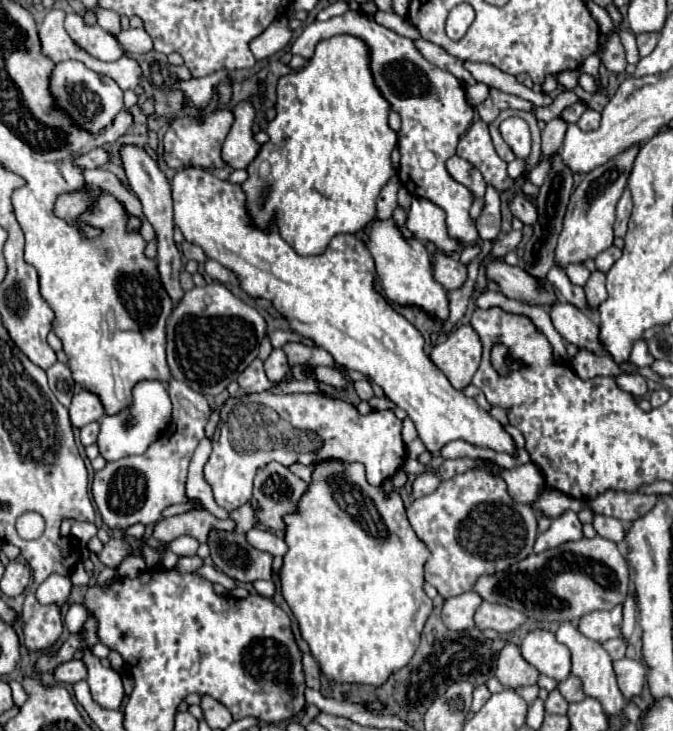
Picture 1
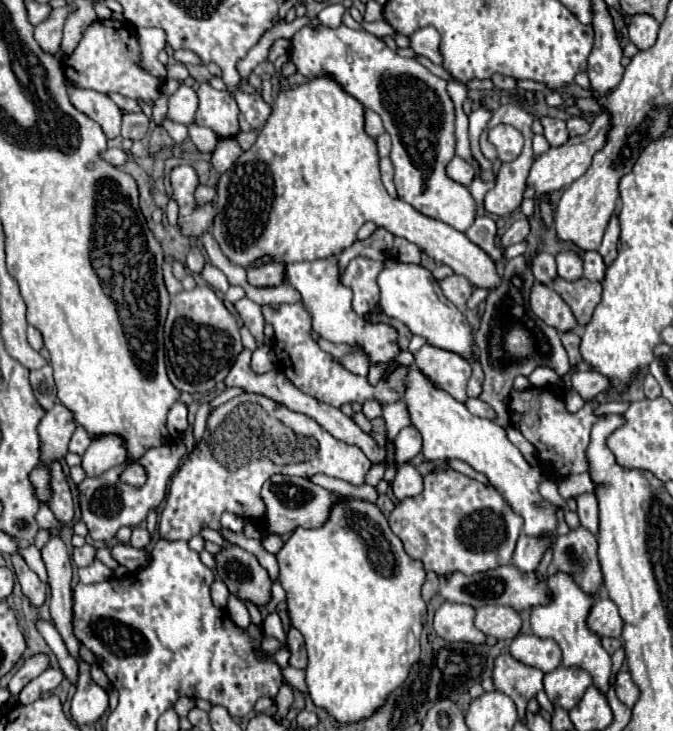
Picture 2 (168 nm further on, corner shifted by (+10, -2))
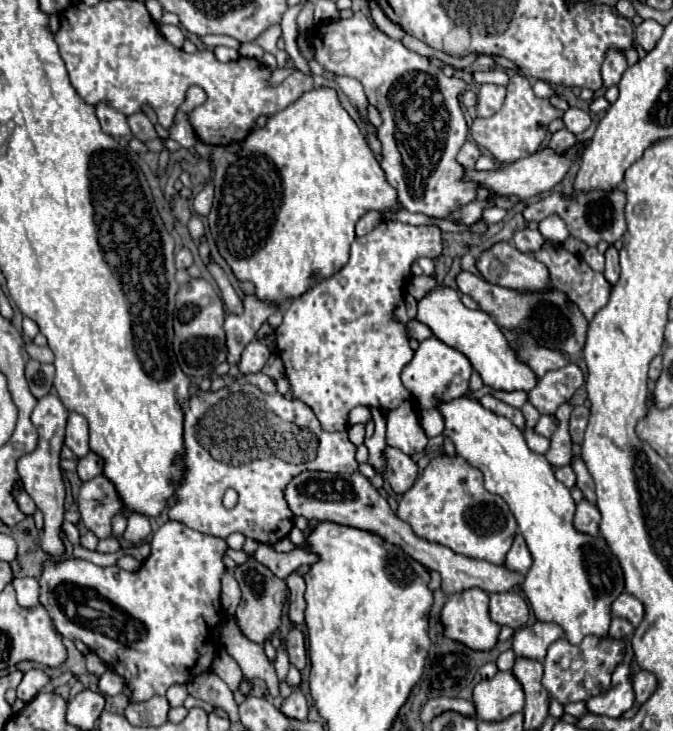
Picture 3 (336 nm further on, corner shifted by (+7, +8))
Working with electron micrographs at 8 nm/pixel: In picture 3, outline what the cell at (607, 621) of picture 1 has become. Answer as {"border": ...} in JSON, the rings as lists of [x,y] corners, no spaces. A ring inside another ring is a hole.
{"border":[[[622,594],[614,604],[612,604],[612,614],[614,616],[622,616],[626,620],[632,622],[632,626],[638,626],[644,618],[644,604],[634,598],[632,594]]]}

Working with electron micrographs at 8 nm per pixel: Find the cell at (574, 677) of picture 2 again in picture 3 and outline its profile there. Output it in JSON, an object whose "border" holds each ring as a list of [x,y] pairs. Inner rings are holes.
{"border":[[[586,636],[578,646],[572,646],[566,638],[560,638],[548,648],[548,654],[544,658],[542,686],[560,704],[570,704],[570,702],[580,702],[580,700],[586,702],[592,696],[602,694],[610,686],[612,672],[624,660],[624,654],[626,654],[626,644],[622,638]]]}

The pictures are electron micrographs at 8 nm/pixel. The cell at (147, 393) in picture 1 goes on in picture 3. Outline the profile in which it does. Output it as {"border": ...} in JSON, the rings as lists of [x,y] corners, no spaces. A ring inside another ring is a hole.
{"border":[[[90,452],[90,454],[86,454],[82,460],[78,460],[78,478],[80,478],[82,482],[92,480],[94,476],[102,474],[102,466],[104,466],[102,458]]]}

